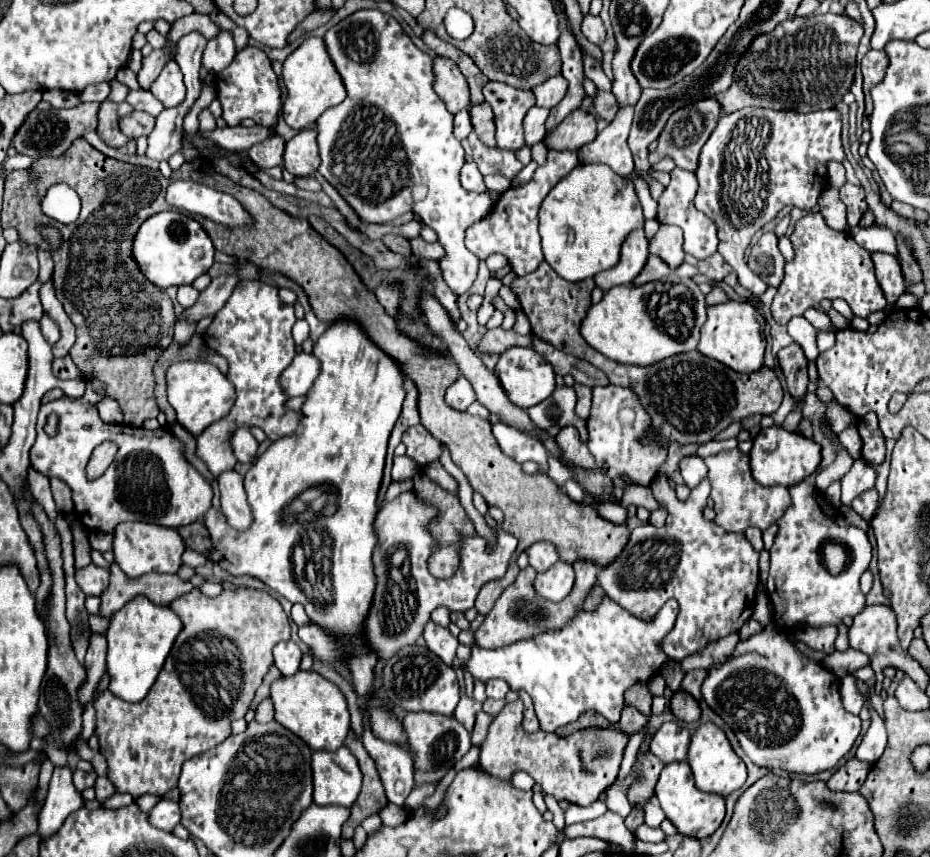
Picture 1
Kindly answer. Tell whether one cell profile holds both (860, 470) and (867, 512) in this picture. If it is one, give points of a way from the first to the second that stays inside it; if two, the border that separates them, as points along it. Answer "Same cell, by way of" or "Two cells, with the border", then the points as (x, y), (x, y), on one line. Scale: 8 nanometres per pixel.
Two cells, with the border (851, 506), (852, 502), (857, 497), (862, 495), (864, 492), (872, 488), (875, 488)

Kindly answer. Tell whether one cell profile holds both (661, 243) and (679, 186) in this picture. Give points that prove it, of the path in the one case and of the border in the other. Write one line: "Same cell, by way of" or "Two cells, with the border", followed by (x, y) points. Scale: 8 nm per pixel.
Two cells, with the border (659, 225), (674, 225), (682, 229), (683, 251), (685, 252), (685, 255)

